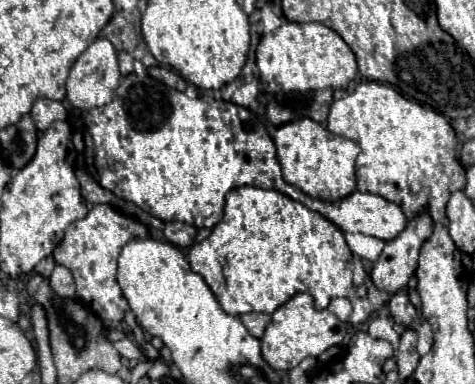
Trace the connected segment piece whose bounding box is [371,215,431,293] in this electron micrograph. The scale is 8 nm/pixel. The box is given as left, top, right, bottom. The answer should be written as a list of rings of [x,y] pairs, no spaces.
[[[419,215],[405,229],[385,243],[381,257],[371,267],[371,281],[385,293],[407,291],[407,281],[417,269],[421,243],[431,233],[431,219]]]

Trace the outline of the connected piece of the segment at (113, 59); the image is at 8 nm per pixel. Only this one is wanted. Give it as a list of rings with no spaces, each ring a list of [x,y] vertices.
[[[97,37],[93,43],[89,43],[87,51],[81,53],[69,73],[67,79],[67,101],[71,107],[75,109],[95,109],[95,107],[103,107],[113,99],[113,93],[119,85],[119,67],[117,67],[117,51],[111,45],[109,39],[105,37]]]

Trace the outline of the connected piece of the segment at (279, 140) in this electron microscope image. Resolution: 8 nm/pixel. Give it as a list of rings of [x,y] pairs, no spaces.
[[[303,117],[291,121],[289,125],[281,125],[273,135],[273,145],[283,179],[289,185],[299,187],[303,193],[335,203],[355,191],[355,159],[361,149],[351,139],[331,135],[327,123],[323,127],[309,117]]]

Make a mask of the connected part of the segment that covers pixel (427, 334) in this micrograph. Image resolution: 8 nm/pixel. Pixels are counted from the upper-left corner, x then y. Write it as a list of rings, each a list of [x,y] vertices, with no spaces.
[[[427,321],[421,323],[421,327],[417,329],[417,335],[419,335],[419,341],[417,341],[417,353],[419,355],[425,355],[431,351],[431,343],[433,343],[433,333],[431,333],[431,327]]]

